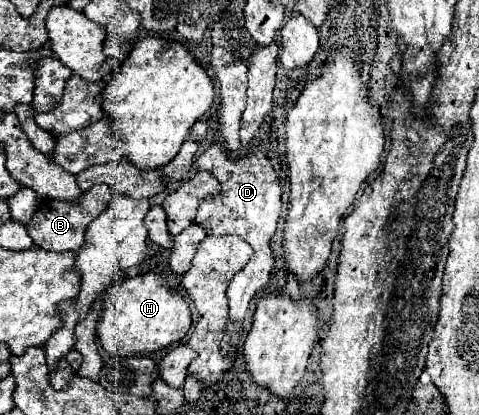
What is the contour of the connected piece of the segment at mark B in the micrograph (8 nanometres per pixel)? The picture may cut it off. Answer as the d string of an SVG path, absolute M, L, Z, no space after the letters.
M96 185L90 191L84 193L84 197L80 199L80 205L68 205L66 201L48 201L44 199L40 203L40 209L36 211L36 215L32 217L32 221L28 223L28 233L34 239L34 243L46 251L80 251L86 243L86 227L96 219L96 215L100 215L108 203L112 201L114 193L108 185Z

